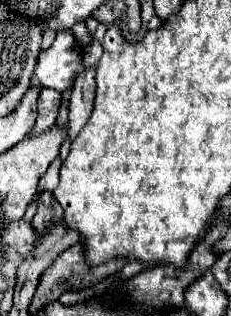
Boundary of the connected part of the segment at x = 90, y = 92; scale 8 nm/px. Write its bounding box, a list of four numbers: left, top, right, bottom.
[69,67,95,141]

